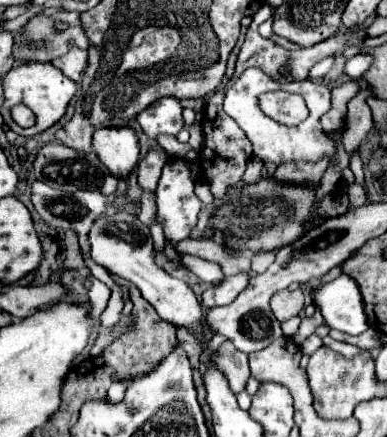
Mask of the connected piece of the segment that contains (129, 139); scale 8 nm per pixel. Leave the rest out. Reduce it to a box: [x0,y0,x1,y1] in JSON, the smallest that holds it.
[93,125,139,177]

